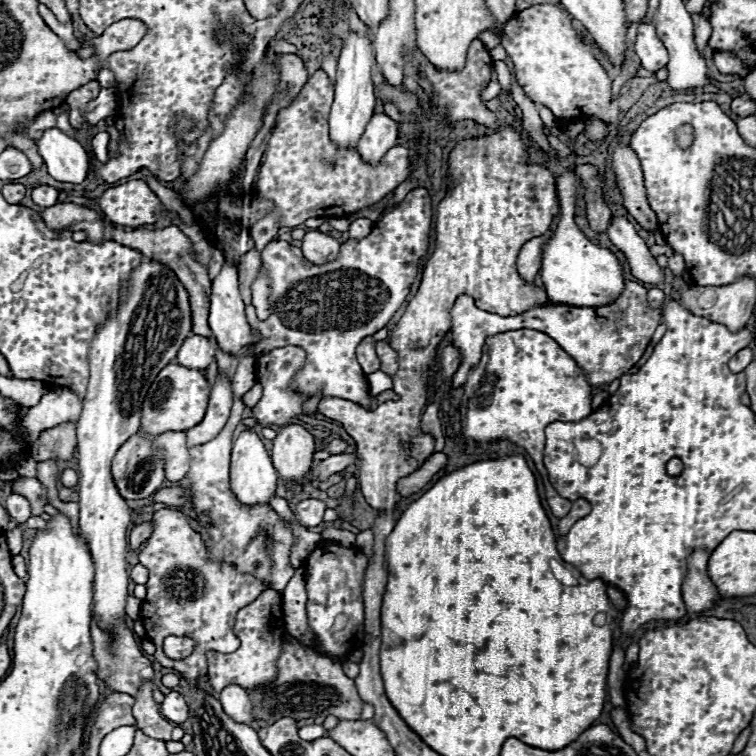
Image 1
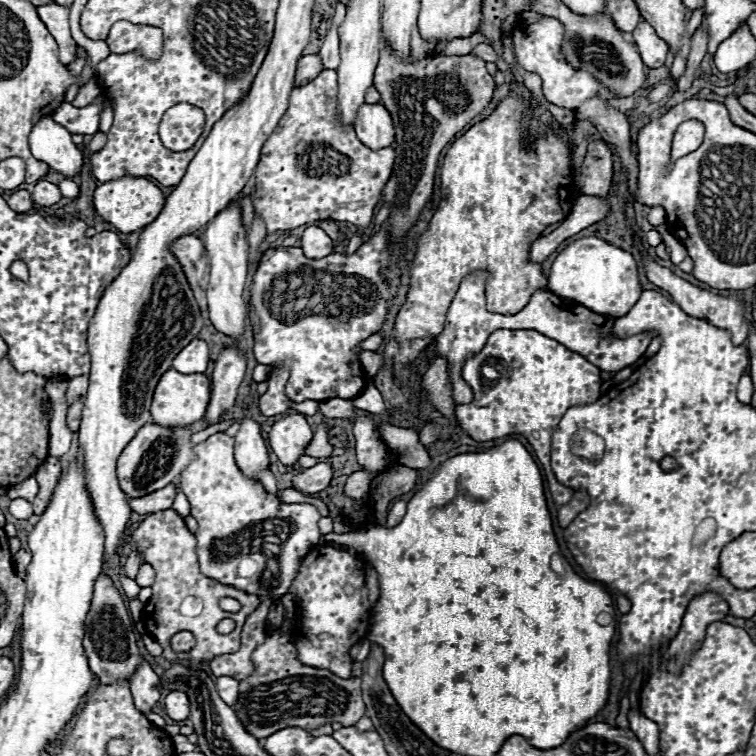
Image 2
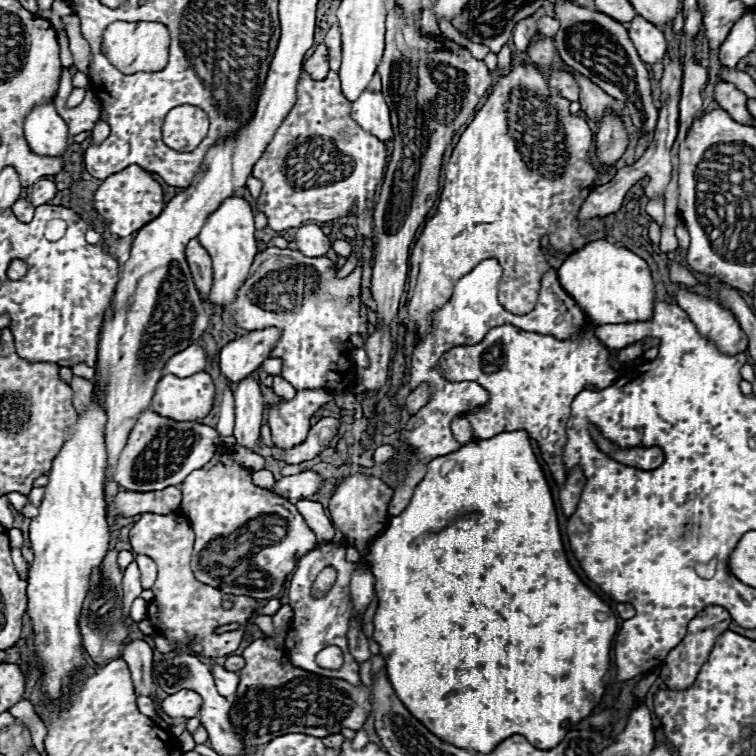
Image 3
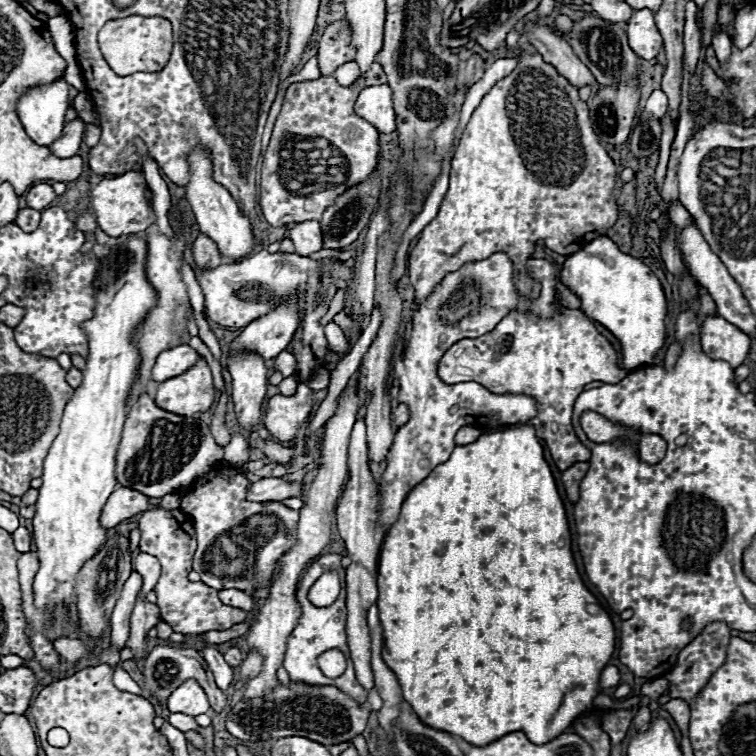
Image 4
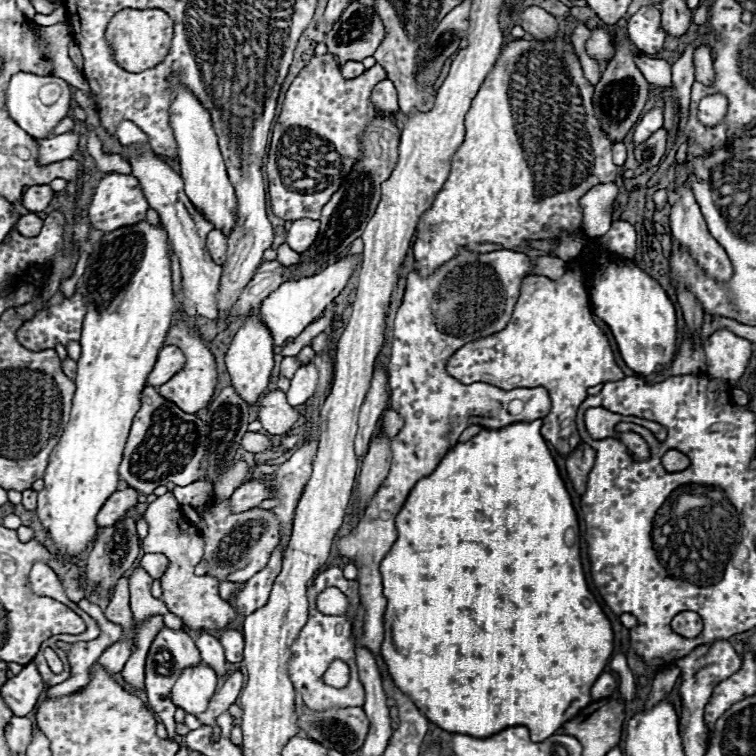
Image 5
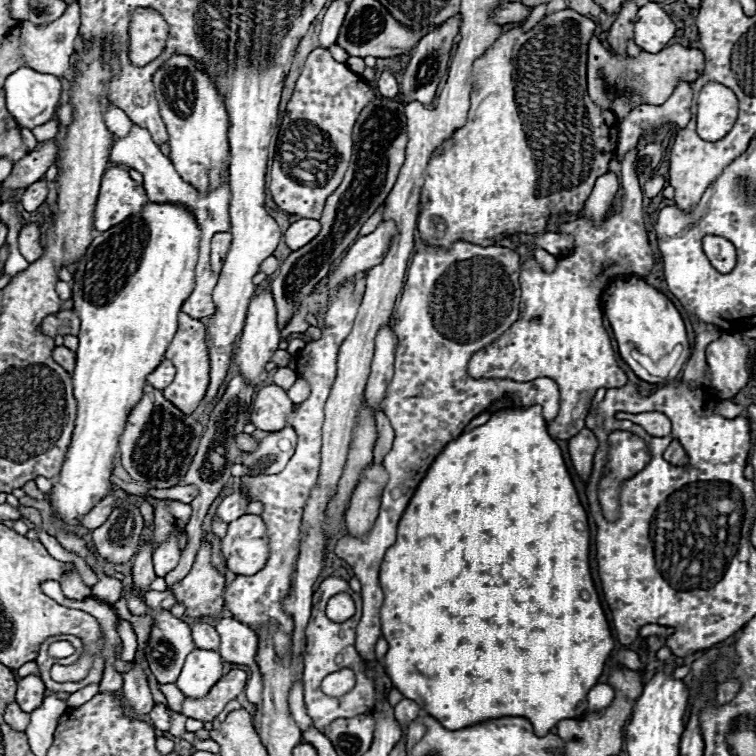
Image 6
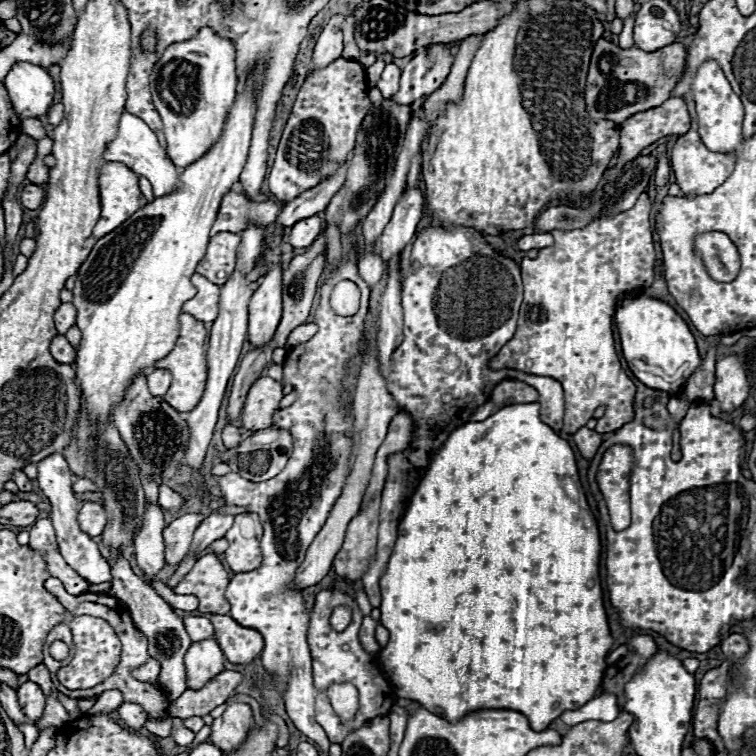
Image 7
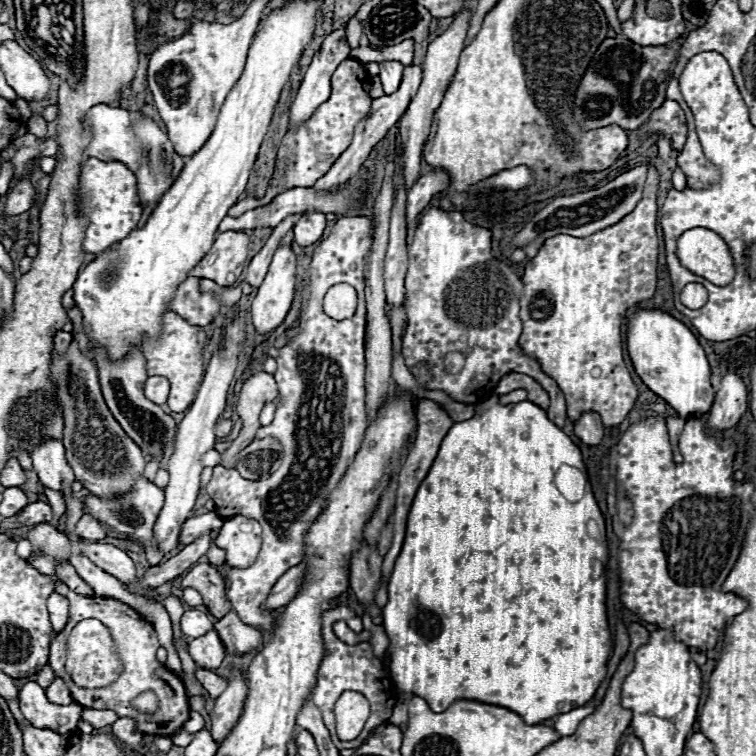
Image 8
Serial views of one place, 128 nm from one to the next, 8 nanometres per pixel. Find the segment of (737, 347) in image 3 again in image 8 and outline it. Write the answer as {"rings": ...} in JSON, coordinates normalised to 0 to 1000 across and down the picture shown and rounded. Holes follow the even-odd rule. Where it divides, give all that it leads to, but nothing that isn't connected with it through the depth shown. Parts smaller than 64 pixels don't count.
{"rings":[[[960,495],[952,516],[947,519],[944,534],[937,548],[937,566],[966,569],[971,566],[989,540],[989,516],[979,497]]]}

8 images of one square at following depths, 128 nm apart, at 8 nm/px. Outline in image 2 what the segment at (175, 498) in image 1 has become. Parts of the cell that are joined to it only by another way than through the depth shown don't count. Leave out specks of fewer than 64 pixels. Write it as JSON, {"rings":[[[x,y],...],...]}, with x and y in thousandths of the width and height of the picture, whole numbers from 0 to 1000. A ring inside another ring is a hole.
{"rings":[[[222,640],[217,648],[206,648],[201,653],[193,653],[190,659],[169,659],[169,667],[172,667],[175,677],[204,680],[212,675],[228,672],[230,659],[233,659],[233,643]]]}

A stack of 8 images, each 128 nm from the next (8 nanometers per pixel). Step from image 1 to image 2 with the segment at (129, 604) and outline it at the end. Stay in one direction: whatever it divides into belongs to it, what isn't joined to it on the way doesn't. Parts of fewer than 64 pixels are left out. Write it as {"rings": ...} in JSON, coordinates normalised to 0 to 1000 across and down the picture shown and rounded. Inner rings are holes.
{"rings":[[[159,749],[153,751],[153,757],[156,757],[156,770],[159,770],[159,775],[161,775],[161,780],[164,780],[167,791],[169,791],[169,794],[175,794],[175,791],[185,783],[185,775],[183,775],[177,767],[167,765],[164,759],[159,759],[159,757],[161,757],[161,754],[159,754]]]}

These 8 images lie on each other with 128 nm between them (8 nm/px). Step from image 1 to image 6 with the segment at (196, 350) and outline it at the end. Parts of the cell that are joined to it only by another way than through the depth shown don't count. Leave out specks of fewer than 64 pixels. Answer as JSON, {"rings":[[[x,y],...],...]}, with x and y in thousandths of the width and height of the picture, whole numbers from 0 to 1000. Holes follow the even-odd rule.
{"rings":[[[214,476],[209,487],[201,495],[196,495],[196,508],[206,516],[217,516],[217,511],[222,511],[230,503],[230,495],[233,495],[230,481],[225,476]]]}

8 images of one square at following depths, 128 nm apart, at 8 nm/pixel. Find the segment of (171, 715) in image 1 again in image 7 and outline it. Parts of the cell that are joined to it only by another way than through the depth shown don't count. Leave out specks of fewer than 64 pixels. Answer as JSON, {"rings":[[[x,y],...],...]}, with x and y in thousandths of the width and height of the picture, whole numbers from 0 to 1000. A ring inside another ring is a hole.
{"rings":[[[283,844],[254,849],[246,862],[246,892],[251,910],[267,910],[278,897],[296,886],[296,865]]]}

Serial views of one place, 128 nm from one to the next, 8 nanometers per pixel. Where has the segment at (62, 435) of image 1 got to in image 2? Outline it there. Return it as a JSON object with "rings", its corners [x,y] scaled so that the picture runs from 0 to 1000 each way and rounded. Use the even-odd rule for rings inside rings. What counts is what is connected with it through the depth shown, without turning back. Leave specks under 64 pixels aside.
{"rings":[[[103,524],[93,540],[90,540],[90,553],[87,553],[87,561],[95,571],[101,571],[106,566],[106,556],[108,556],[108,537],[111,537],[111,524]]]}

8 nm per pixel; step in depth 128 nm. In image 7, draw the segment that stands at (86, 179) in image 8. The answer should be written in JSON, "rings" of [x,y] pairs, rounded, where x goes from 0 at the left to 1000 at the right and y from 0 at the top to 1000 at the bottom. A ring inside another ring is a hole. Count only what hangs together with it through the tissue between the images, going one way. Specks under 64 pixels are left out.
{"rings":[[[138,214],[132,220],[130,241],[135,286],[122,307],[127,317],[153,304],[153,299],[164,296],[180,278],[193,272],[183,249],[183,233],[169,225],[169,220],[159,220],[159,214]]]}

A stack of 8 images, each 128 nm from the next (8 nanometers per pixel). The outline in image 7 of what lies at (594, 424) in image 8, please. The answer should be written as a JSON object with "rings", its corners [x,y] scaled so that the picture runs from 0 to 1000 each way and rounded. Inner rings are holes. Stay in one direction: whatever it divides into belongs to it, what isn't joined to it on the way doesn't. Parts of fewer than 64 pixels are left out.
{"rings":[[[770,563],[757,579],[772,606],[783,606],[788,601],[791,590],[796,587],[796,574],[791,574],[788,569],[783,569],[778,563]]]}

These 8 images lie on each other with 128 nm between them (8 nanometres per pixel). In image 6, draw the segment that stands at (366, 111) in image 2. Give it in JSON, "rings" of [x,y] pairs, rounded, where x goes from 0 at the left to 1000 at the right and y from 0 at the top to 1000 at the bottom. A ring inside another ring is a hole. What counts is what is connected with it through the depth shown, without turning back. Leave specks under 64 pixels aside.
{"rings":[[[516,93],[505,95],[497,108],[497,116],[508,130],[524,130],[526,127],[526,108],[521,103],[521,95],[516,95]]]}

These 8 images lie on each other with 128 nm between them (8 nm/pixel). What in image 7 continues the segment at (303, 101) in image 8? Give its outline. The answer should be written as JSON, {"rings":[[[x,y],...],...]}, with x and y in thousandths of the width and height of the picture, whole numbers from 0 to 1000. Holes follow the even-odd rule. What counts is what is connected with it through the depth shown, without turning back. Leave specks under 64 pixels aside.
{"rings":[[[442,21],[426,40],[415,63],[413,93],[423,93],[423,87],[434,87],[442,79],[452,77],[452,29],[452,21]]]}

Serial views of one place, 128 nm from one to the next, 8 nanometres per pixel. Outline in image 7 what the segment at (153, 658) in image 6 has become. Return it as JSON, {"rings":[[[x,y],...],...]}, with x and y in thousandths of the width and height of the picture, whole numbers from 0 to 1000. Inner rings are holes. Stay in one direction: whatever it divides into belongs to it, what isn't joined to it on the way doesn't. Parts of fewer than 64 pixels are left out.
{"rings":[[[146,728],[146,743],[148,743],[148,765],[153,767],[153,783],[146,783],[146,788],[156,791],[159,796],[164,796],[172,807],[172,815],[180,825],[180,831],[185,836],[190,836],[196,841],[196,862],[198,862],[198,870],[206,870],[212,873],[214,878],[214,886],[212,886],[212,907],[228,921],[238,921],[243,913],[246,913],[246,884],[243,884],[243,865],[246,860],[251,857],[254,847],[249,844],[246,833],[243,833],[243,825],[241,825],[241,817],[235,817],[230,812],[230,807],[222,802],[222,796],[206,786],[206,780],[201,775],[196,775],[190,767],[185,767],[169,741],[156,730],[156,728]]]}

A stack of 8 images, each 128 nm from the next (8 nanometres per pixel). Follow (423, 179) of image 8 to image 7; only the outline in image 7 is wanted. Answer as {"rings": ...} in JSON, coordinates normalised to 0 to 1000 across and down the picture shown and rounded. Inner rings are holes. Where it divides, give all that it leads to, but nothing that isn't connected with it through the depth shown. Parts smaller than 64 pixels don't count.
{"rings":[[[553,246],[537,251],[521,275],[519,291],[513,294],[497,323],[497,331],[505,339],[505,344],[513,344],[521,336],[532,333],[532,328],[545,317],[550,307],[550,296],[558,288],[558,278],[561,278],[558,251]]]}

